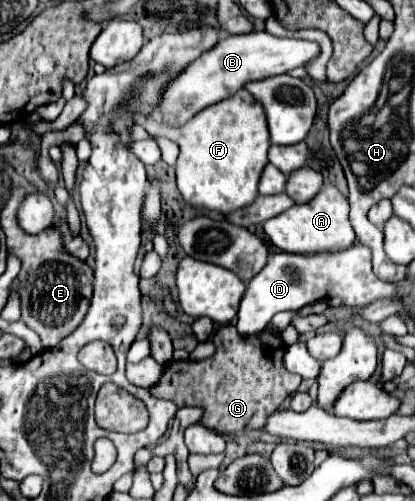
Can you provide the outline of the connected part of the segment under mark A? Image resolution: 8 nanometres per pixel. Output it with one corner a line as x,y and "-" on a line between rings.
325,183
321,191
303,205
293,205
285,213
265,221
263,229
271,243
287,253
301,253
301,255
313,255
313,253
335,253
351,247
355,243
355,231
347,219
349,215
349,203
347,197
335,189
333,185

